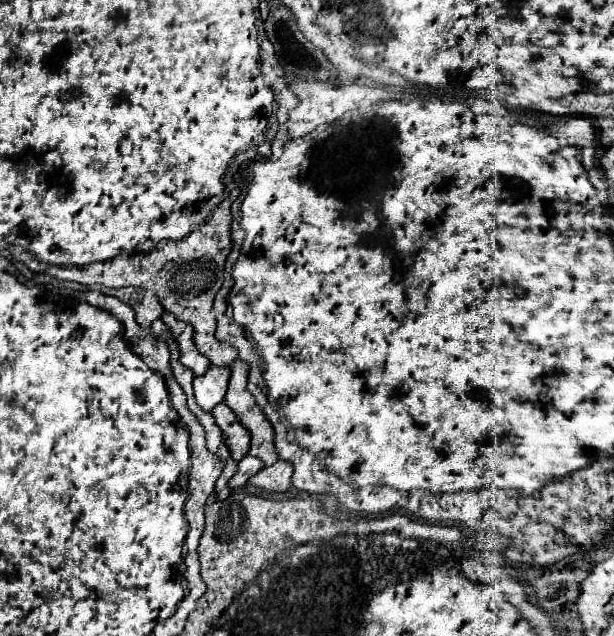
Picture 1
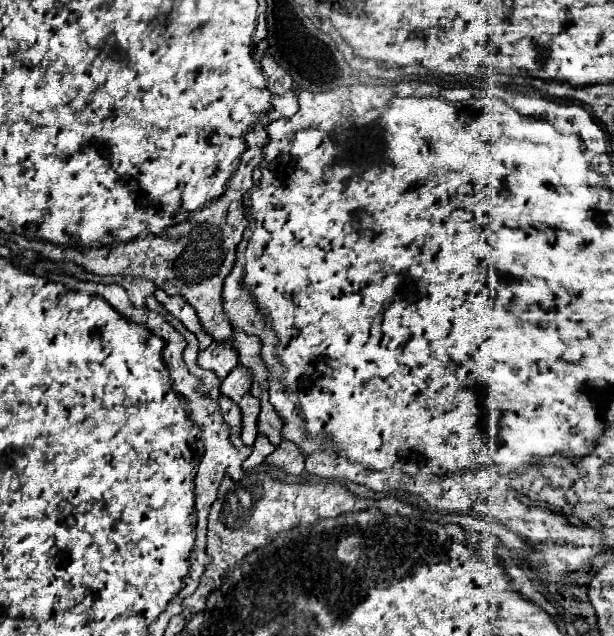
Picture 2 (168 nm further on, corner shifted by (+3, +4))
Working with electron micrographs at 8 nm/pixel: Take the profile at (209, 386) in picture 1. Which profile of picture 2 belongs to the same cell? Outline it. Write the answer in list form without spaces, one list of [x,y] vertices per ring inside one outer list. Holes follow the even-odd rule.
[[[210,344],[204,352],[198,354],[196,364],[204,370],[214,372],[220,380],[224,380],[224,376],[228,376],[228,372],[232,372],[232,368],[236,368],[236,352],[232,348],[232,344]]]

